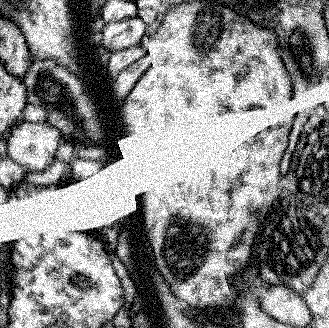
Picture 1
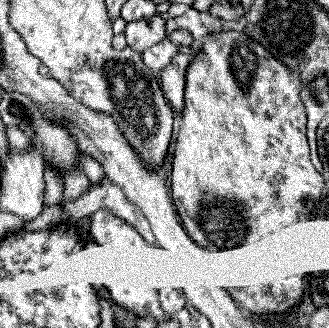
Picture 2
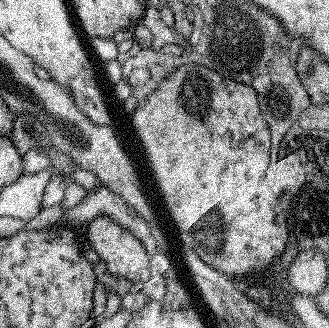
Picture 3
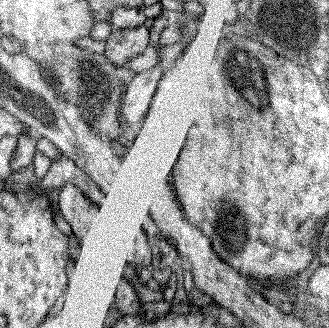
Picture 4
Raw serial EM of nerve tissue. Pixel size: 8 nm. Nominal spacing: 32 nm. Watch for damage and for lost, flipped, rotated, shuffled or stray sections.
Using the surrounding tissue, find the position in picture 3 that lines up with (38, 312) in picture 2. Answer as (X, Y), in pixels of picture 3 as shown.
(34, 309)

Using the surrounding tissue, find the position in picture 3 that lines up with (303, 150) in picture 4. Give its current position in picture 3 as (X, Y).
(237, 163)

